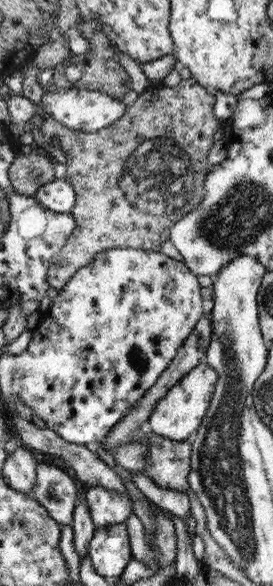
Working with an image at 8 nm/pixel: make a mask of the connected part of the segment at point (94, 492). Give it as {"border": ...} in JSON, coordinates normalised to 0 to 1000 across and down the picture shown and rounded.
{"border":[[[377,829],[330,831],[311,843],[311,853],[352,901],[458,892],[487,877],[469,848],[443,841],[399,840]]]}

